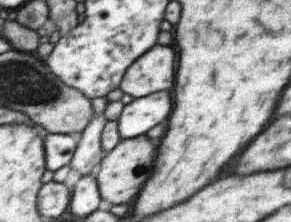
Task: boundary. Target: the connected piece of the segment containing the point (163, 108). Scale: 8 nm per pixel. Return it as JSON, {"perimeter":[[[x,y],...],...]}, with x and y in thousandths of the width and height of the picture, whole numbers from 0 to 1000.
{"perimeter":[[[574,410],[526,419],[519,437],[457,441],[409,514],[412,626],[447,631],[498,608],[540,554],[567,545],[588,495],[588,437]]]}

